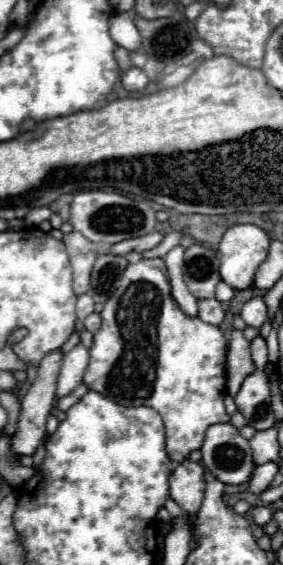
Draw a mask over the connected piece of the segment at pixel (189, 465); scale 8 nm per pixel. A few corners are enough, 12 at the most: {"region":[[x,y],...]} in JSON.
{"region":[[183,459],[169,497],[191,517],[205,493],[205,467]]}

